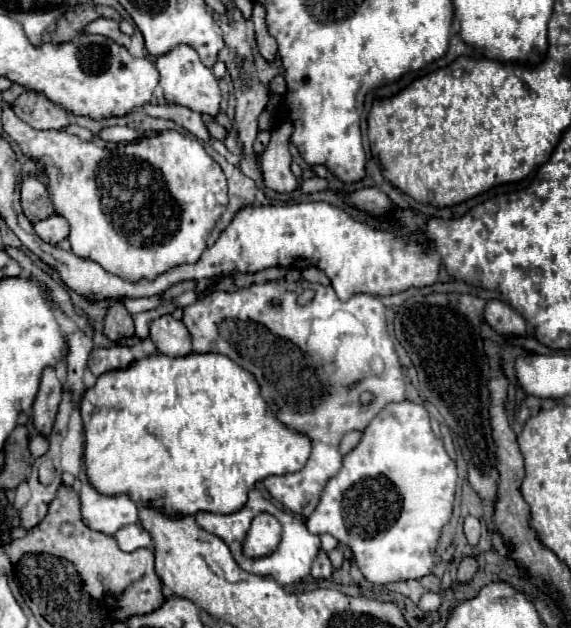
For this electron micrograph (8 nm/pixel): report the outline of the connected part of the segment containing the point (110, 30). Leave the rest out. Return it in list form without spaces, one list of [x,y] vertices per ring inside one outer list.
[[[98,17],[98,19],[94,19],[92,23],[88,23],[86,33],[106,35],[106,37],[114,39],[118,45],[122,45],[122,47],[130,47],[130,37],[124,35],[124,33],[118,29],[118,23],[112,21],[112,19],[108,19],[108,17]]]

